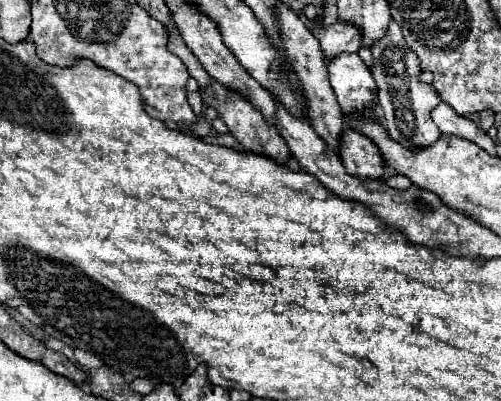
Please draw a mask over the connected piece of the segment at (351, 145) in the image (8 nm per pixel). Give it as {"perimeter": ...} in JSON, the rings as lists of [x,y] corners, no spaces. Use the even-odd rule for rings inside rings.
{"perimeter":[[[344,130],[342,142],[338,144],[338,156],[344,162],[348,174],[360,178],[380,178],[384,164],[378,146],[356,130]]]}

